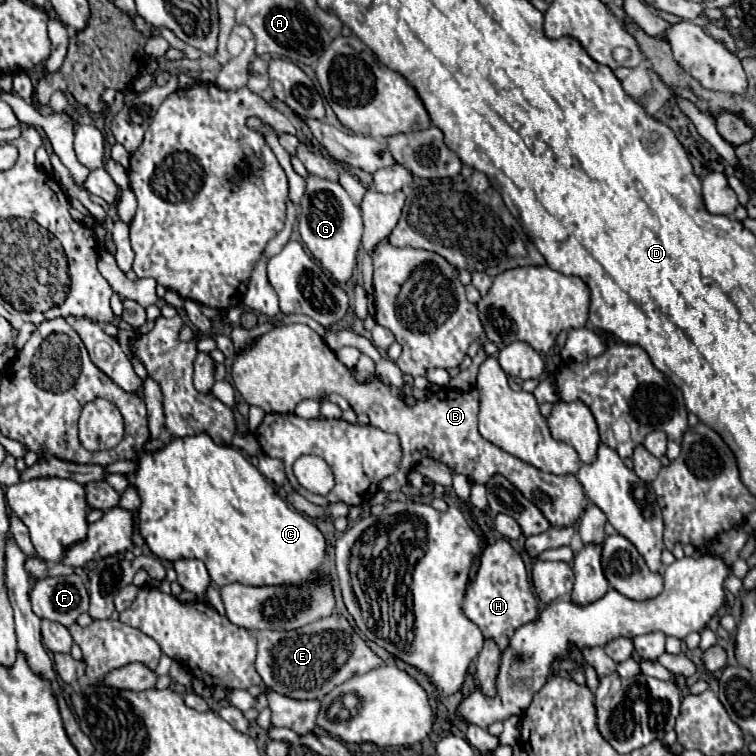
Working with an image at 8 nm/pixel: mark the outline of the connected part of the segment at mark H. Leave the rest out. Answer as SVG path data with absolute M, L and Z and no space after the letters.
M502 538L482 552L476 578L464 596L464 614L482 630L484 638L494 638L500 650L508 646L512 634L522 624L538 618L538 600L532 594L526 566L508 540Z

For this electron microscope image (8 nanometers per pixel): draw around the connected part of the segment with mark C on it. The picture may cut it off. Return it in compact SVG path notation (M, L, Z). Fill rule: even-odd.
M202 432L186 438L172 438L156 452L140 450L136 466L134 488L142 502L136 514L138 530L158 558L170 562L198 558L206 564L212 582L218 586L232 582L250 586L302 584L320 578L326 550L322 532L306 520L304 514L296 512L240 450L218 446Z

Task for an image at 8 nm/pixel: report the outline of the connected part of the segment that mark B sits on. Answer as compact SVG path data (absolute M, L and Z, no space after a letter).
M306 324L280 326L256 340L256 344L240 352L234 366L232 378L236 390L244 396L248 404L260 406L264 412L294 412L296 404L310 398L322 400L328 394L340 394L354 408L356 414L366 414L370 426L384 432L396 434L402 446L400 470L394 476L382 480L380 490L394 492L402 488L402 476L422 458L430 456L450 470L466 474L472 482L486 484L494 474L506 476L536 508L546 516L546 520L556 528L566 528L578 522L586 508L584 488L572 474L556 476L522 462L520 458L500 450L492 442L484 440L478 432L478 392L472 388L468 392L440 390L428 400L418 400L416 406L404 404L398 396L392 396L378 378L370 382L358 382L354 372L348 370L336 354L322 342L322 338Z

